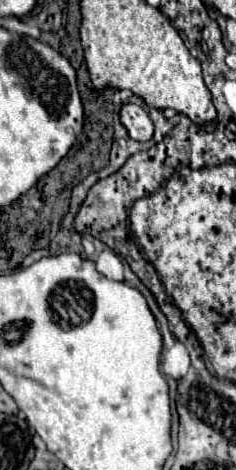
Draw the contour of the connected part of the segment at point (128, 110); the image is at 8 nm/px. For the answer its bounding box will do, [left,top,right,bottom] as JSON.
[119,103,153,141]

